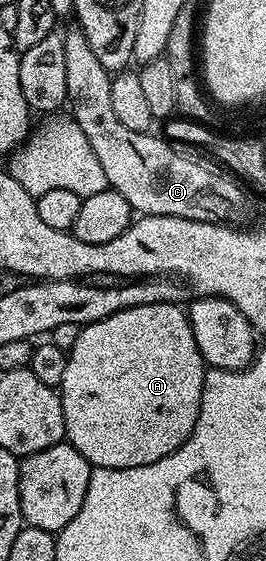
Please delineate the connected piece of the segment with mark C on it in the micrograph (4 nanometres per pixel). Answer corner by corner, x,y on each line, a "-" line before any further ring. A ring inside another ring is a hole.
71,26
70,32
62,35
64,41
64,77
68,81
68,93
66,101
68,104
69,118
80,125
84,137
88,137
88,145
92,145
92,153
100,160
104,169
109,190
118,191
124,201
139,216
163,215
164,217
184,217
192,221
204,221
205,223
225,223
227,225
237,224
238,219
246,215
246,195
243,184
227,173
213,161
203,161
201,158
189,159
177,146
171,145
165,138
157,139
150,131
137,131
128,129
116,118
116,112
112,109
112,78
111,72
100,65
96,58
96,52
92,45
88,45
88,37
84,37
81,27

